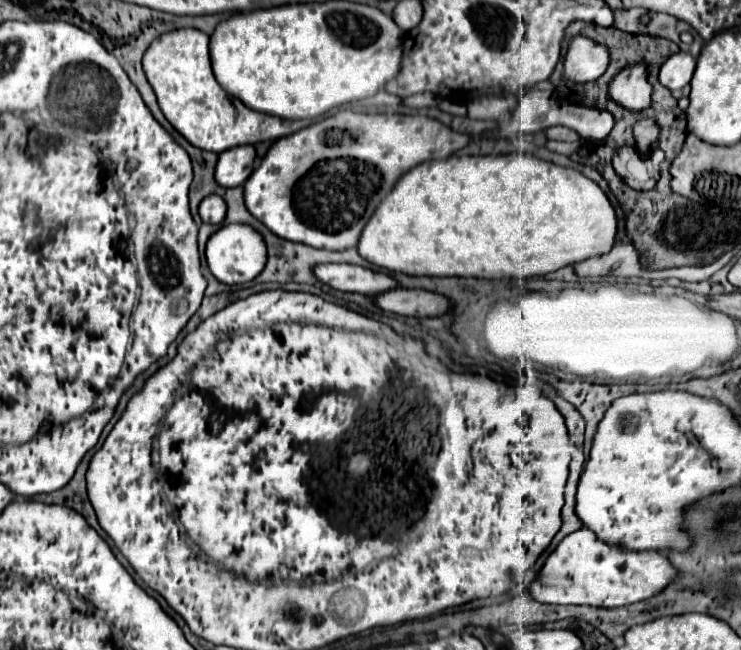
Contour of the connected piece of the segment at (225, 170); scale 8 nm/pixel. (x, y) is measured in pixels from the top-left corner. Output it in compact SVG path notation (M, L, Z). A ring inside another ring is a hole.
M237 146L233 150L221 152L217 168L215 168L217 184L225 188L241 186L251 176L253 162L255 162L253 146Z

